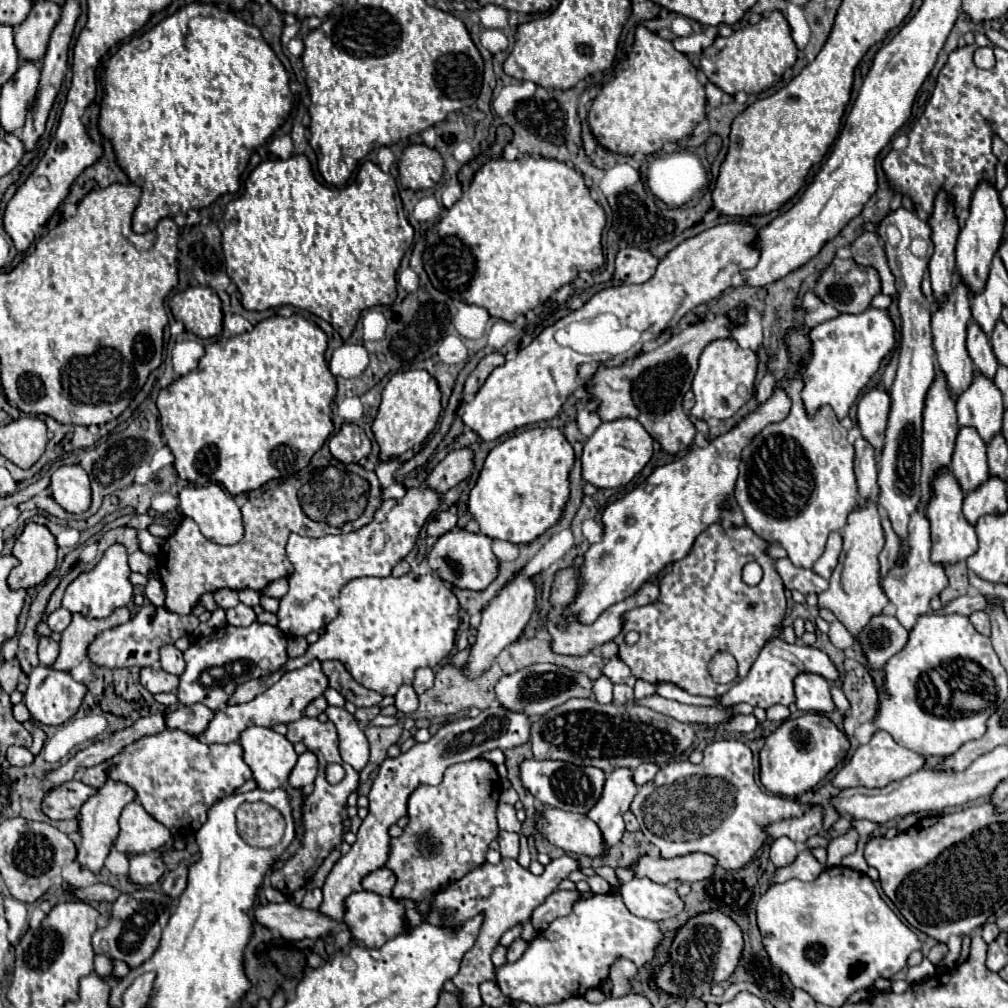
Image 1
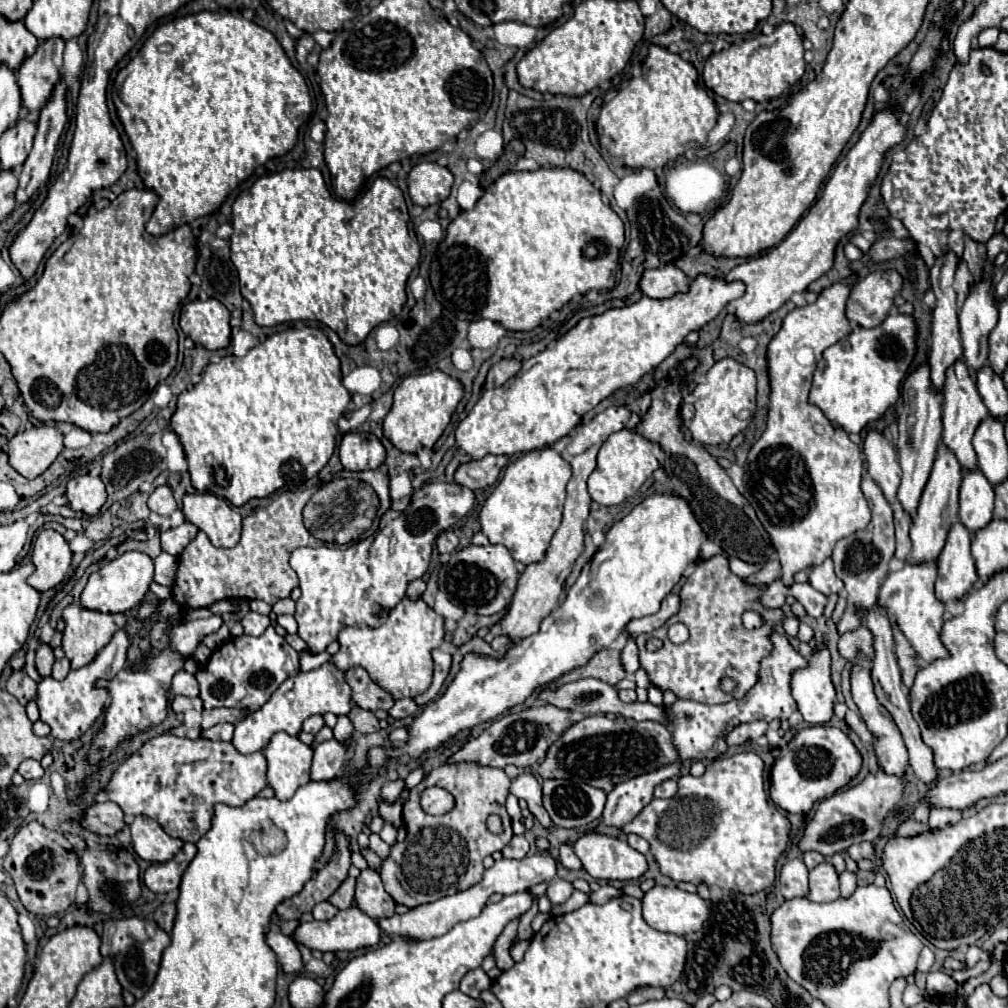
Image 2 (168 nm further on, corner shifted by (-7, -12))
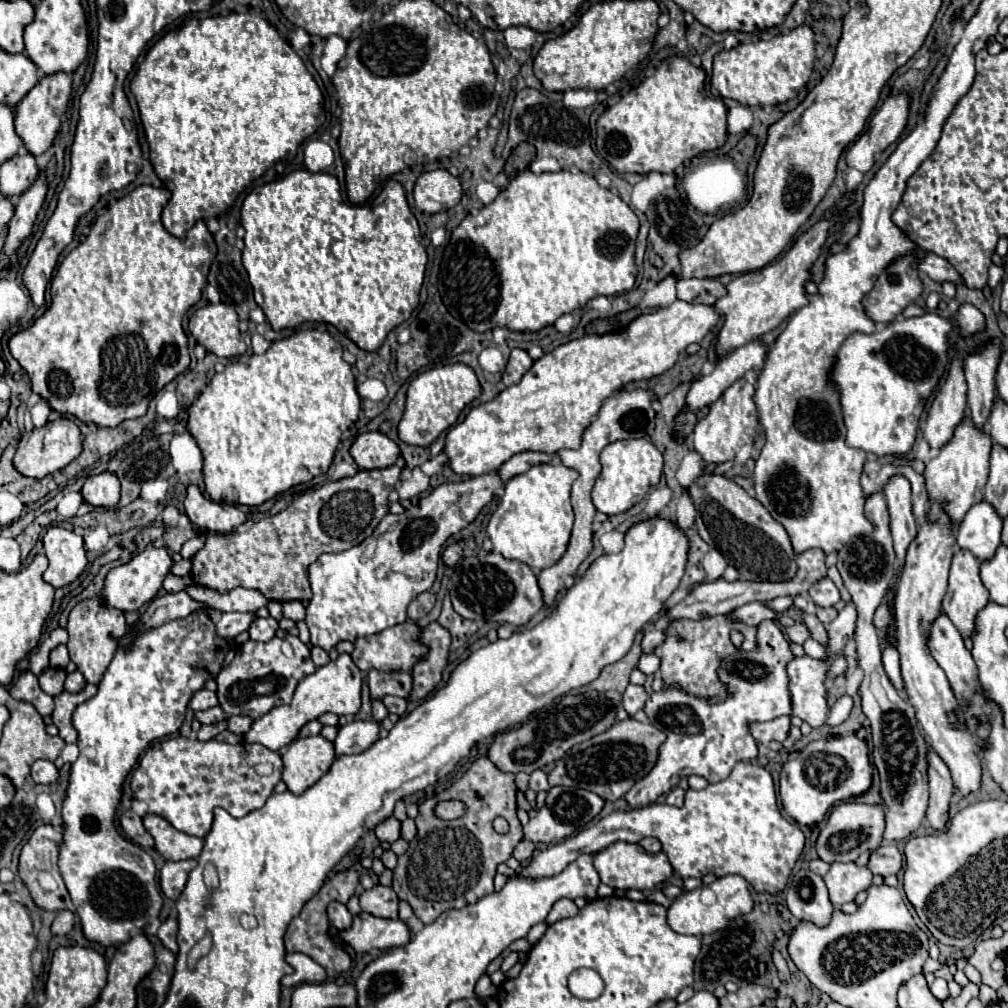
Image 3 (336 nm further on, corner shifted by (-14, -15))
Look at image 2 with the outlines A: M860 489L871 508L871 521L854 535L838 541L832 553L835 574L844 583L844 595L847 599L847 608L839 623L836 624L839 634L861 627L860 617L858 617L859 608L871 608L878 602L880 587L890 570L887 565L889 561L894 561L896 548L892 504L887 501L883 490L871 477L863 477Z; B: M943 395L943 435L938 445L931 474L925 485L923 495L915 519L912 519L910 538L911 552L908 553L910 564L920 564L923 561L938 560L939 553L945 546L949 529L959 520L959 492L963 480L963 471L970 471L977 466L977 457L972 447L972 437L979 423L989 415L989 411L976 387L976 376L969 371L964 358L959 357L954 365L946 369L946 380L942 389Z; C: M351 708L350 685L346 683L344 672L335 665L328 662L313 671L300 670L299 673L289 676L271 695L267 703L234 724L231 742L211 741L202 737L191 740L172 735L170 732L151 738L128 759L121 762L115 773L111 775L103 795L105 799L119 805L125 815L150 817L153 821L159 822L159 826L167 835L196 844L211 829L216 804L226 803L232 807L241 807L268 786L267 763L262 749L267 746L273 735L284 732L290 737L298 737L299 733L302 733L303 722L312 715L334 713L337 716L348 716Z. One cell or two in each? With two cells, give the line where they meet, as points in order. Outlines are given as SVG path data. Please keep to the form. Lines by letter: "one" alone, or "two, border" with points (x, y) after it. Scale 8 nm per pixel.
A: one
B: two, border (942, 441), (955, 455), (959, 466), (963, 470)
C: two, border (231, 742), (234, 748), (242, 753), (261, 751)

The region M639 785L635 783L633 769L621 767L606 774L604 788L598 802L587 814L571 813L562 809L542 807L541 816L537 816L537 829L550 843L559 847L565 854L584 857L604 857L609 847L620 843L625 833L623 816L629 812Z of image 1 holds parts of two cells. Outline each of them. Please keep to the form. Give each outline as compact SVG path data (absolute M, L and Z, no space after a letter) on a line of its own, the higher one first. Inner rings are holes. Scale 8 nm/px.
M621 767L606 774L601 797L588 810L587 816L600 827L607 846L613 847L620 843L624 836L623 816L629 812L638 789L631 768Z
M542 807L536 825L539 832L565 854L597 858L604 857L609 849L602 830L587 814Z

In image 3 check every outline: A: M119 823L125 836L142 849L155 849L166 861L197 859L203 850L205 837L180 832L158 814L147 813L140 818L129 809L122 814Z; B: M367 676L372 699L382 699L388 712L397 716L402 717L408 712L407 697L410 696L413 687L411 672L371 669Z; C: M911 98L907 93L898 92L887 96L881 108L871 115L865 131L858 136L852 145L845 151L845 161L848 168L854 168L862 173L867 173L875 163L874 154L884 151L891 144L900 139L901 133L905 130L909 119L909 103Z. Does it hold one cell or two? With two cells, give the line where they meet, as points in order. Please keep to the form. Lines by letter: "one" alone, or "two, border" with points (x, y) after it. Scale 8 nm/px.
A: two, border (143, 818), (142, 823), (153, 839), (155, 848)
B: two, border (380, 698), (383, 695), (391, 694), (406, 699)
C: one

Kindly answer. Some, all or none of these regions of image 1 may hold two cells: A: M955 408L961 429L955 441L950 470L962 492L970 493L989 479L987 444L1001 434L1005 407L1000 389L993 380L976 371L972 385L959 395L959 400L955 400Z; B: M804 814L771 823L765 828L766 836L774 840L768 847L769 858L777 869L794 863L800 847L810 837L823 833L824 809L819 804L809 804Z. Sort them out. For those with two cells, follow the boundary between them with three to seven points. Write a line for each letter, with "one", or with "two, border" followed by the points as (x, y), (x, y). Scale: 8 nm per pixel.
A: two, border (961, 427), (972, 427), (986, 444)
B: two, border (774, 839), (780, 836), (787, 836), (799, 845)

